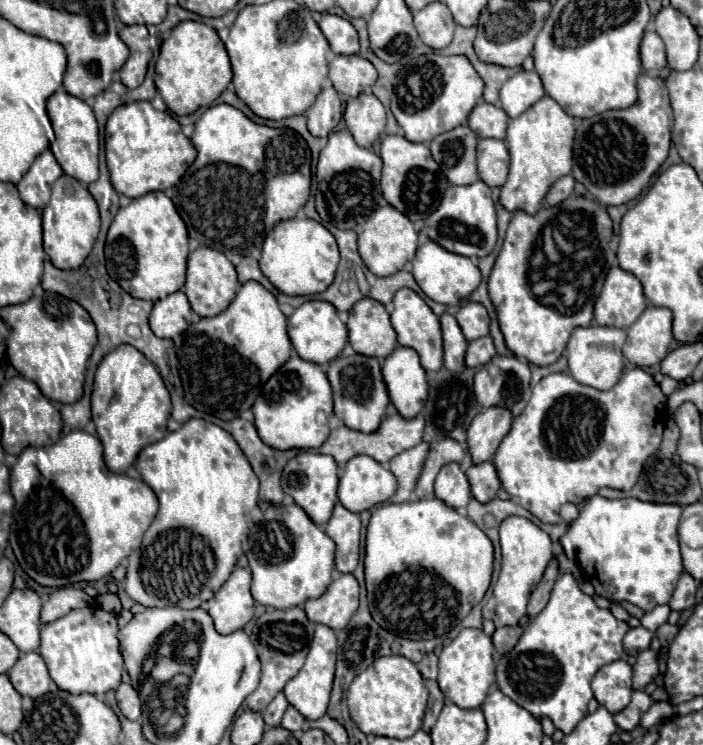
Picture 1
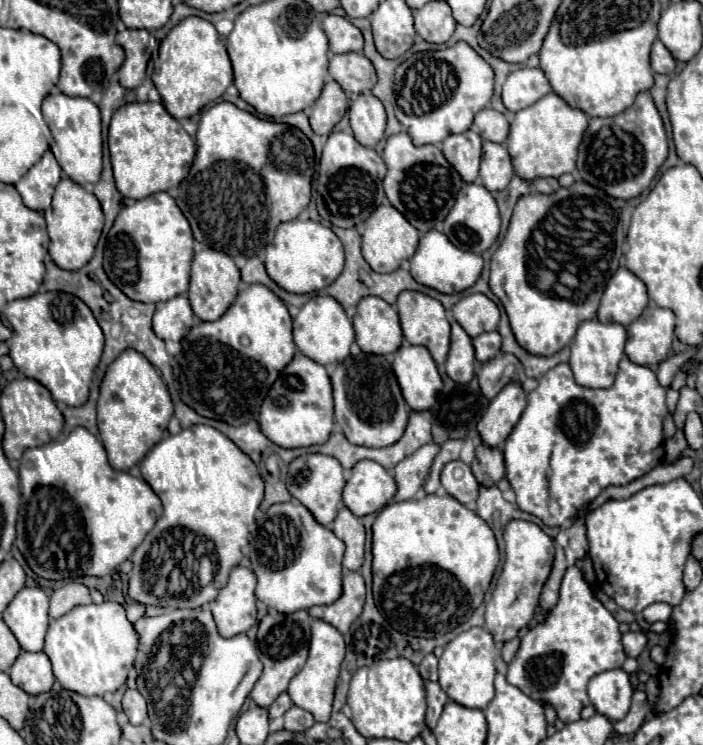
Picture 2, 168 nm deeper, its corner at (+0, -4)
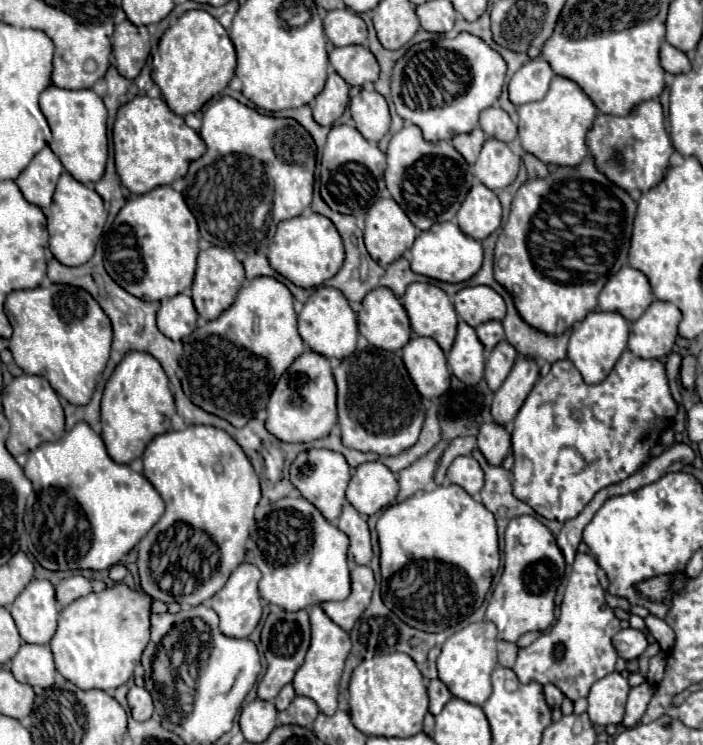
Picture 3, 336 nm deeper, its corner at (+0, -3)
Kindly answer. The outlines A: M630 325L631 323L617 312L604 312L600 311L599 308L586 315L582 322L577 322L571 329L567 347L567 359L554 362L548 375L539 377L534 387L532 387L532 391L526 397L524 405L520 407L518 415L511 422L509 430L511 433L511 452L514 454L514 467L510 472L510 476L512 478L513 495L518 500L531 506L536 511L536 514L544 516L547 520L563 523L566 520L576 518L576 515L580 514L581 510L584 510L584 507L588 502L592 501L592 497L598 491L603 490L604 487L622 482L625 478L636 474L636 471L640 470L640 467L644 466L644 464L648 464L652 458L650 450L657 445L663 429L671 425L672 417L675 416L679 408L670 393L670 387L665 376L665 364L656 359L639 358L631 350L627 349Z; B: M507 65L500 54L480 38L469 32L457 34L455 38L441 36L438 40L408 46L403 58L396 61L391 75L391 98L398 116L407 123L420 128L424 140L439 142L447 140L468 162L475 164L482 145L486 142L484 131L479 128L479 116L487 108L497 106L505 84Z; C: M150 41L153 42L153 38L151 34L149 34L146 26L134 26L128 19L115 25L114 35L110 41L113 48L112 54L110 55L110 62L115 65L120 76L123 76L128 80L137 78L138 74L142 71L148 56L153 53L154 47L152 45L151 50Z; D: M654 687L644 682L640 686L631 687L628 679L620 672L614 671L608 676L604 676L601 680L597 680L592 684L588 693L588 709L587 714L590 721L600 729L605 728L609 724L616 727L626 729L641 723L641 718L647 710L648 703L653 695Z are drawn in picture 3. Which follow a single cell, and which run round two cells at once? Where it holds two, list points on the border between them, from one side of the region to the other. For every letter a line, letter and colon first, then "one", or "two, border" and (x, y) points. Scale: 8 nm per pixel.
A: two, border (626, 348), (607, 376), (593, 384), (587, 383), (573, 363), (567, 359)
B: two, border (478, 127), (474, 127), (467, 132), (458, 133), (448, 140)
C: one
D: two, border (631, 687), (627, 693), (620, 727)

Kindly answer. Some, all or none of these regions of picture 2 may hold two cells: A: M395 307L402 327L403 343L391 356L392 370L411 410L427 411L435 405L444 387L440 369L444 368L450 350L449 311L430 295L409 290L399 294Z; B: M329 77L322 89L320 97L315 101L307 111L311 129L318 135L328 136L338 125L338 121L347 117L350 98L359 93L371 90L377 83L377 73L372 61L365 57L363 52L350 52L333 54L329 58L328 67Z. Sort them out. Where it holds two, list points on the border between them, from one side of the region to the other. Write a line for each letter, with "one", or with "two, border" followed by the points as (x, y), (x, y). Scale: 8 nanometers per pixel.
A: two, border (403, 340), (425, 346), (434, 361), (441, 367)
B: two, border (329, 77), (332, 77), (344, 93), (350, 97)

